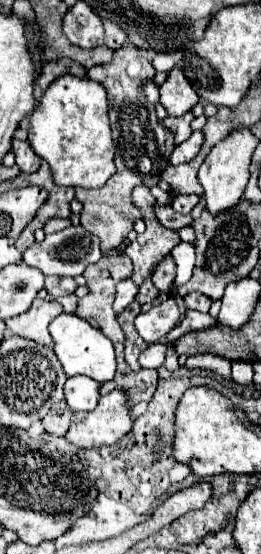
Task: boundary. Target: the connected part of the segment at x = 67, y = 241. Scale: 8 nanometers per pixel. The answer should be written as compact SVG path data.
M70 226L64 228L60 232L54 234L46 234L44 242L38 244L34 242L26 252L24 252L24 262L38 268L40 272L44 272L44 276L48 274L56 274L56 276L78 276L84 272L84 268L88 264L94 264L102 258L100 252L100 238L90 234L88 230L84 230L82 226Z

